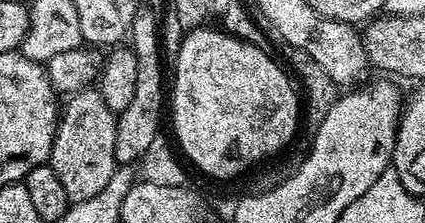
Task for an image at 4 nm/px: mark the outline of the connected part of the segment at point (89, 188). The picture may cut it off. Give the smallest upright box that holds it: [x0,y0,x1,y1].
[49,86,119,205]

